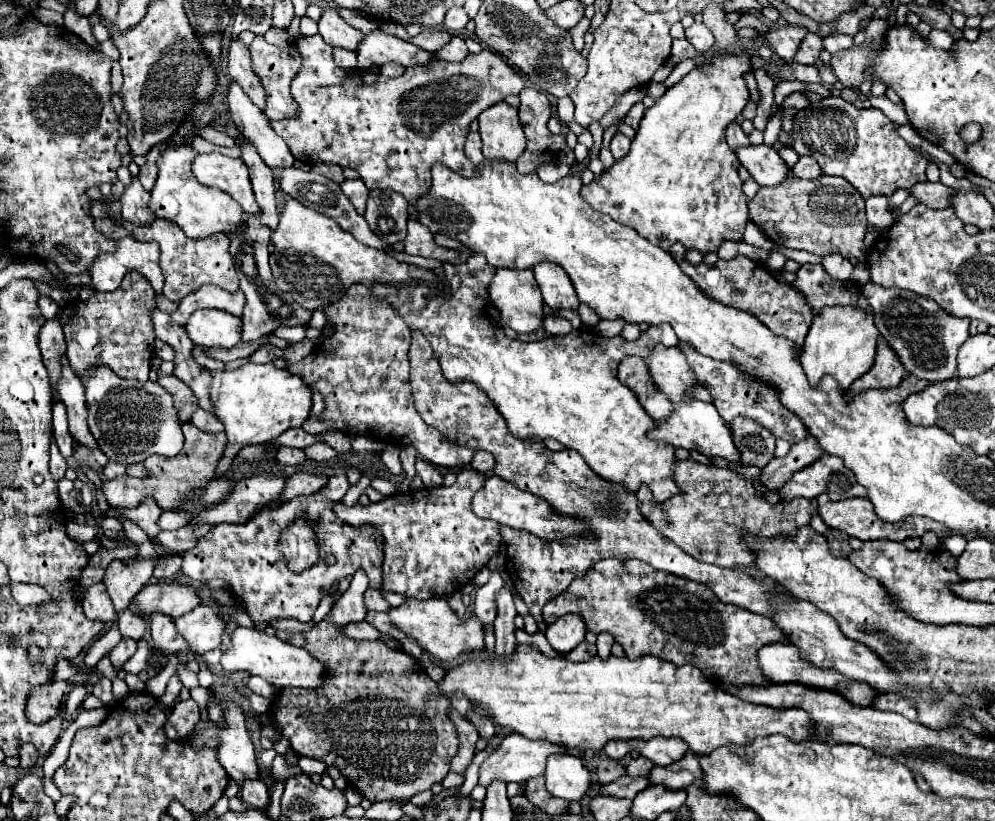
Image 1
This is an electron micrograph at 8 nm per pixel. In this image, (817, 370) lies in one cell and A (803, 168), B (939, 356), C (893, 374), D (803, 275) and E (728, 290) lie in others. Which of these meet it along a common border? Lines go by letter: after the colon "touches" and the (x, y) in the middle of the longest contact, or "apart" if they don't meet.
A: apart
B: touches (875, 324)
C: touches (869, 367)
D: touches (837, 305)
E: touches (807, 333)

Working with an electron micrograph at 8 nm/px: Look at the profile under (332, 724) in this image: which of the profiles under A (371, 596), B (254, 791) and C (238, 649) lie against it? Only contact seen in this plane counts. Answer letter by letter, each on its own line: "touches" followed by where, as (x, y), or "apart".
A: touches (363, 600)
B: apart
C: touches (311, 656)

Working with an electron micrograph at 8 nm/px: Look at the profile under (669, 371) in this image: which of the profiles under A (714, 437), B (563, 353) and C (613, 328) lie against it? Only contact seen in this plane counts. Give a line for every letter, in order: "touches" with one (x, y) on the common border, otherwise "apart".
A: touches (681, 399)
B: touches (657, 344)
C: apart

